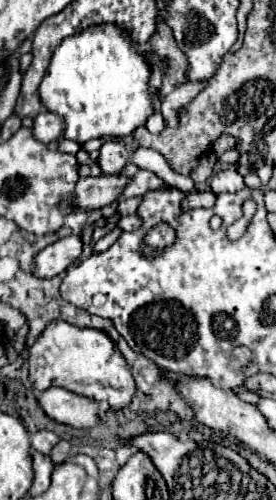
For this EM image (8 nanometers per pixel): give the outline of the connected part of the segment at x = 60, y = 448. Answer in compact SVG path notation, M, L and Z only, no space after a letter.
M61 440L61 442L51 450L51 460L53 460L55 464L61 464L61 462L65 462L65 460L69 458L69 452L71 452L71 444L69 444L67 440Z

